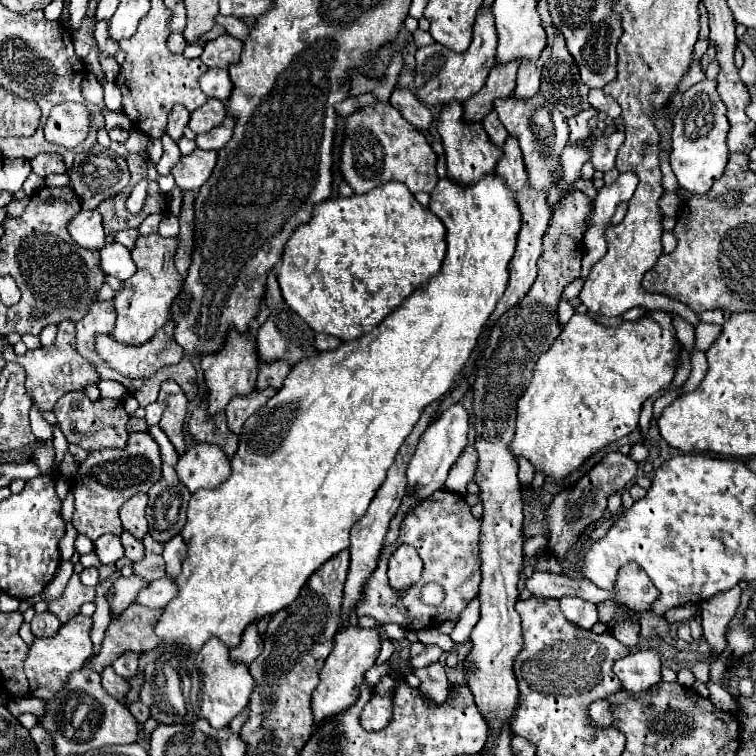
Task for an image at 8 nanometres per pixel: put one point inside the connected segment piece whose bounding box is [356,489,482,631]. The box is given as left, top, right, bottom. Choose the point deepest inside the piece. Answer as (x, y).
(446, 535)

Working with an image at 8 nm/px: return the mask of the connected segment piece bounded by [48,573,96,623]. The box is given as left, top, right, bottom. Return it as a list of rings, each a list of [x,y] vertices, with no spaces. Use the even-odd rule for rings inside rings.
[[[74,573],[64,589],[64,593],[56,599],[48,601],[48,611],[54,613],[62,623],[66,623],[68,619],[72,619],[74,615],[78,615],[80,605],[86,601],[94,601],[94,587],[84,587],[78,579],[78,575]]]

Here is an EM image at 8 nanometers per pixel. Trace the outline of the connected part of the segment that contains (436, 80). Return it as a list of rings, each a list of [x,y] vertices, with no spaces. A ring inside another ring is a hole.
[[[482,7],[474,23],[474,37],[468,51],[454,53],[438,43],[420,47],[416,51],[416,77],[414,77],[416,97],[424,105],[448,105],[452,101],[464,103],[482,89],[490,69],[496,65],[494,55],[496,55],[496,29],[492,23],[490,9]]]

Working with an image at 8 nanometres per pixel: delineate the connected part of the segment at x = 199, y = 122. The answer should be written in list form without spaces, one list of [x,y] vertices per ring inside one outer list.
[[[208,99],[202,107],[190,113],[190,123],[188,127],[198,135],[198,133],[208,133],[212,127],[220,125],[226,117],[226,107],[220,99]]]

